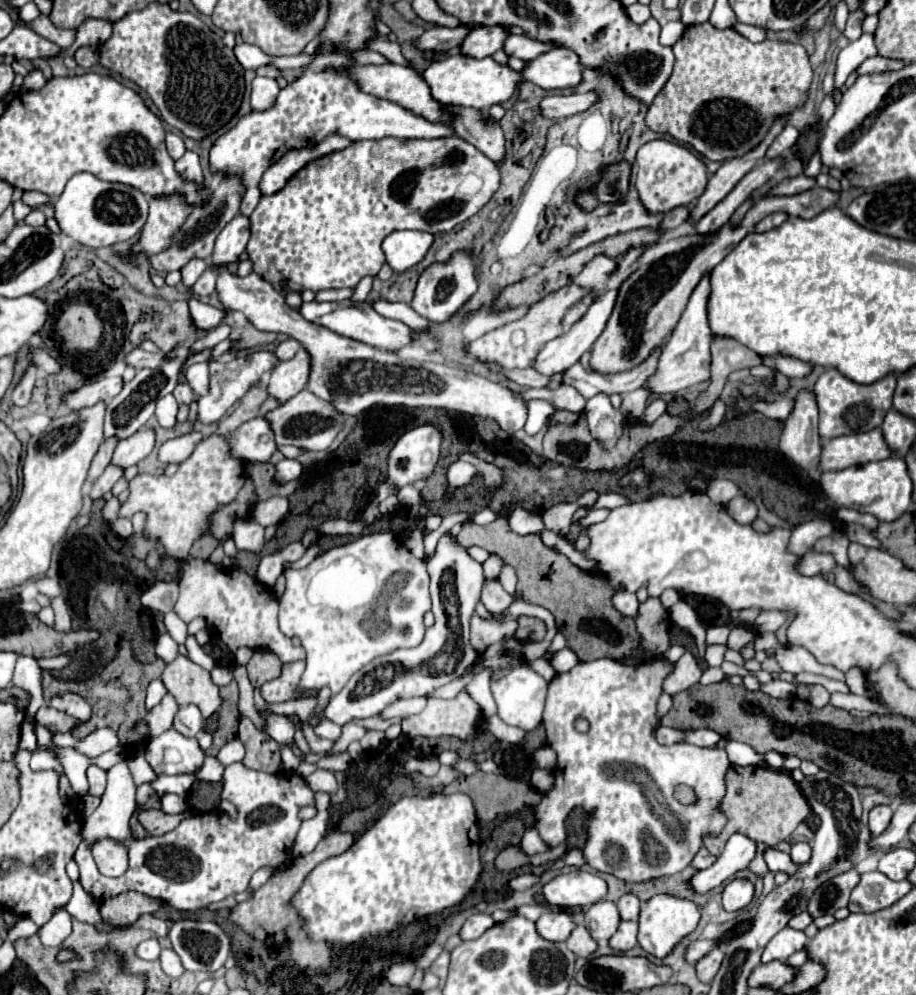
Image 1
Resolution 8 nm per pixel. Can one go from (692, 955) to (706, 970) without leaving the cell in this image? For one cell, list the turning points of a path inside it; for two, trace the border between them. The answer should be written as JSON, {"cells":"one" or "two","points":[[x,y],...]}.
{"cells":"two","points":[[695,965],[696,962],[698,962],[698,960],[701,960],[704,956],[707,956],[708,952],[711,952],[719,944]]}

